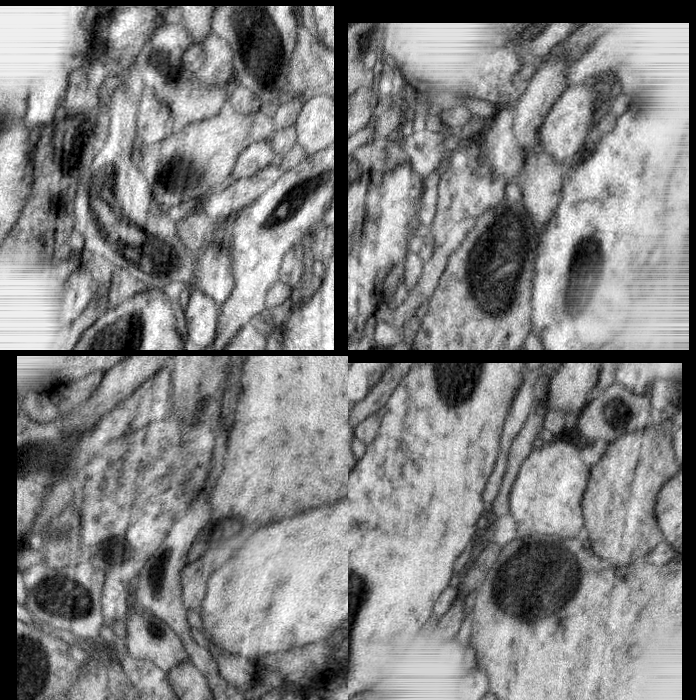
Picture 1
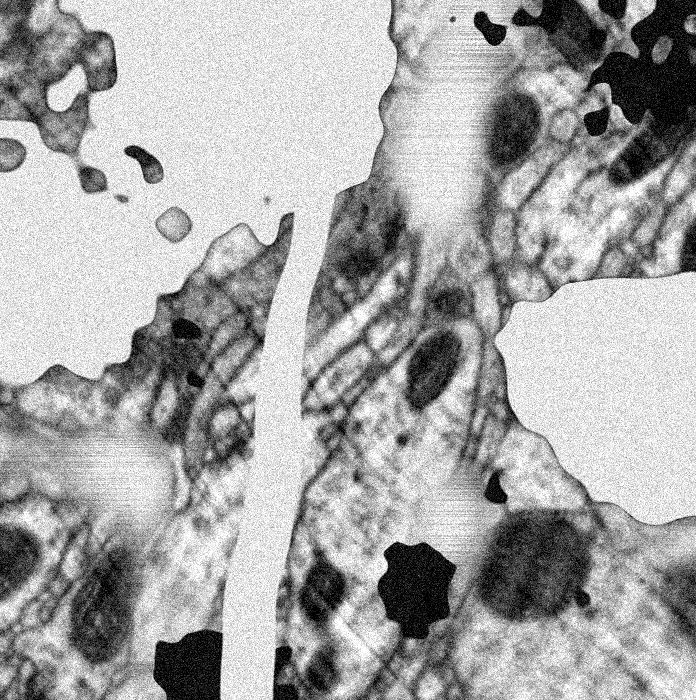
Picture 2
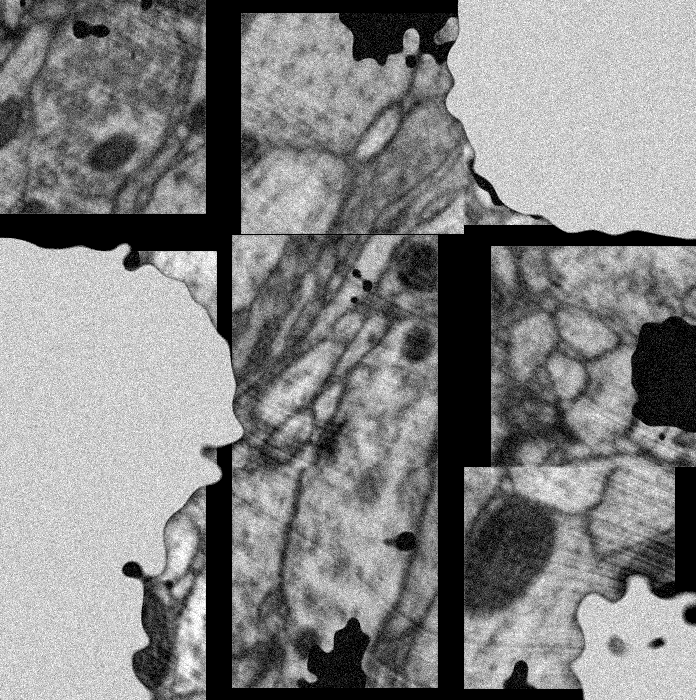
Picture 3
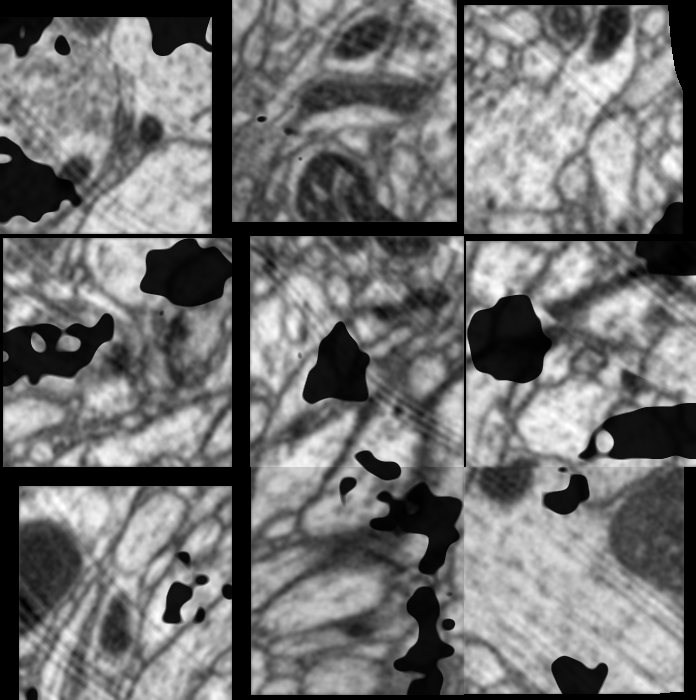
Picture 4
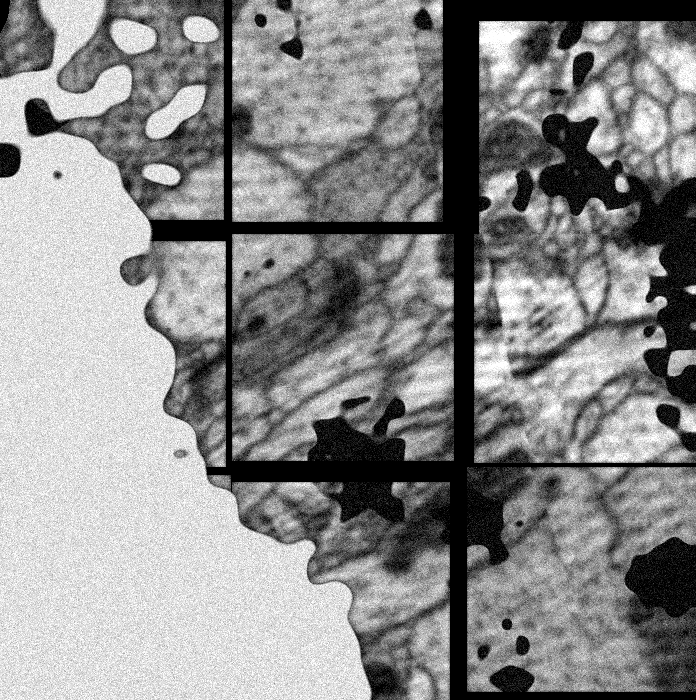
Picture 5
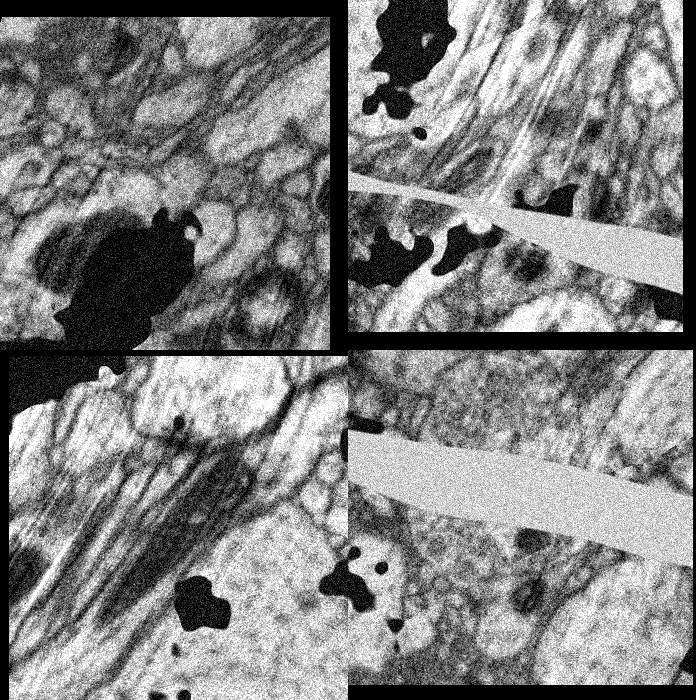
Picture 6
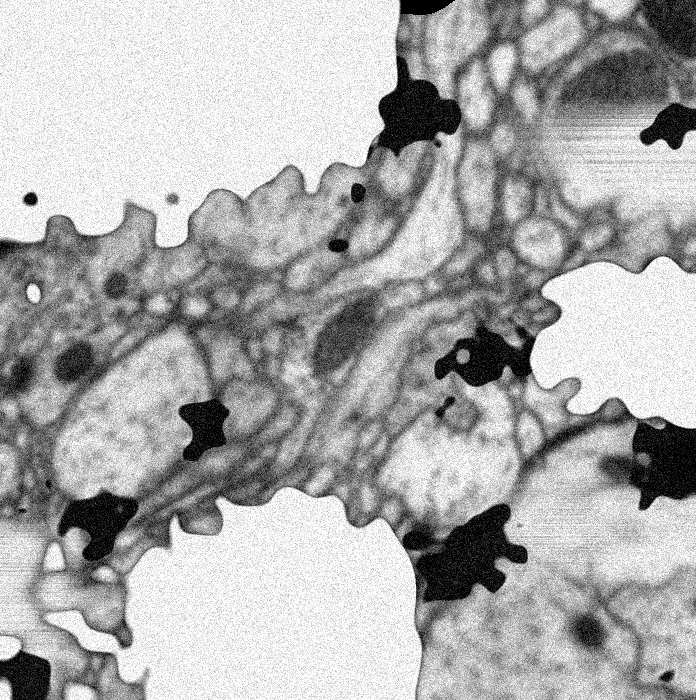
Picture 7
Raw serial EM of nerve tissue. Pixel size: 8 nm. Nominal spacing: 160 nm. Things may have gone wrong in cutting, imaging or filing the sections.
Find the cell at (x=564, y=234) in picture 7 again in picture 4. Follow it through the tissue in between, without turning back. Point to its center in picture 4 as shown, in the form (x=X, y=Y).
(x=433, y=46)

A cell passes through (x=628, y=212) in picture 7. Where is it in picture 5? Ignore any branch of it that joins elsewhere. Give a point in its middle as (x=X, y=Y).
(x=685, y=111)

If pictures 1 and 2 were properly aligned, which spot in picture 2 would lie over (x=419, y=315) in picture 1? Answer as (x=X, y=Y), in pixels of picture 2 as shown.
(x=27, y=657)

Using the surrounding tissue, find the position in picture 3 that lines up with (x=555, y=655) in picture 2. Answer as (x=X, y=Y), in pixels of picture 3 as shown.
(x=516, y=654)

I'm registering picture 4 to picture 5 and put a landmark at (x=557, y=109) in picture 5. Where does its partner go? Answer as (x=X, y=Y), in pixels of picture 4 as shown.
(x=387, y=44)

